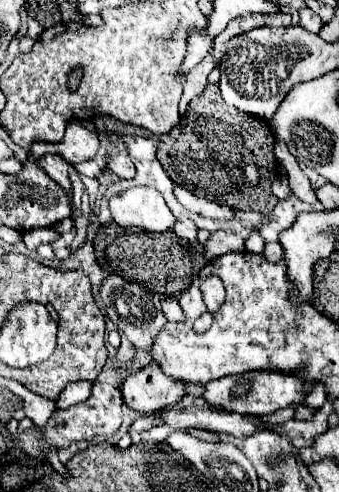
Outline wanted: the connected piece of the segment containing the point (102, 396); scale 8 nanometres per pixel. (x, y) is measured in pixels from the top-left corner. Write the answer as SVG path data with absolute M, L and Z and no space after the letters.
M95 381L91 397L79 405L73 405L69 409L57 411L45 425L47 435L51 439L51 445L57 447L67 447L71 441L93 441L97 437L111 437L115 429L121 425L121 391L109 383Z

